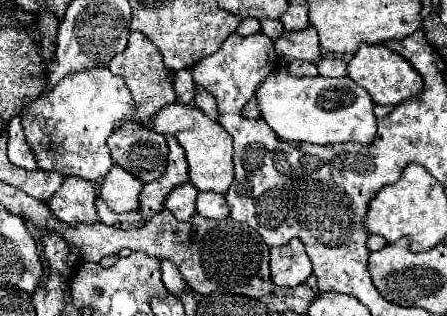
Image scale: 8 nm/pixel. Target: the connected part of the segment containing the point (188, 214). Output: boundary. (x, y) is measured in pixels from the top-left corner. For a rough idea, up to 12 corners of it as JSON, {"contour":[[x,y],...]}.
{"contour":[[190,182],[174,188],[164,206],[178,220],[196,214],[198,190]]}

